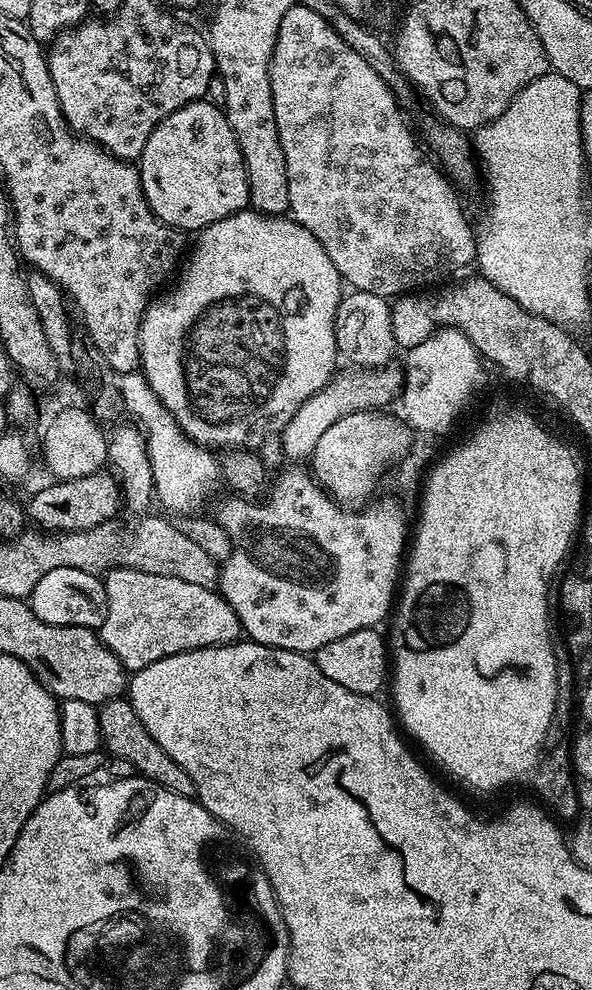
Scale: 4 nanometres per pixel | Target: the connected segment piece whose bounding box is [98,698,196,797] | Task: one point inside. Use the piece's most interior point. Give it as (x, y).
(122, 731)

